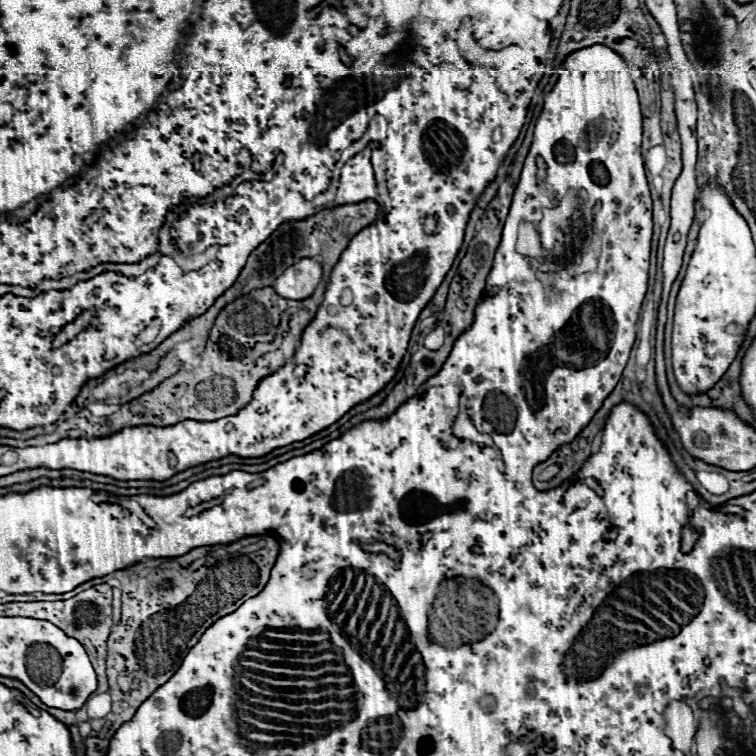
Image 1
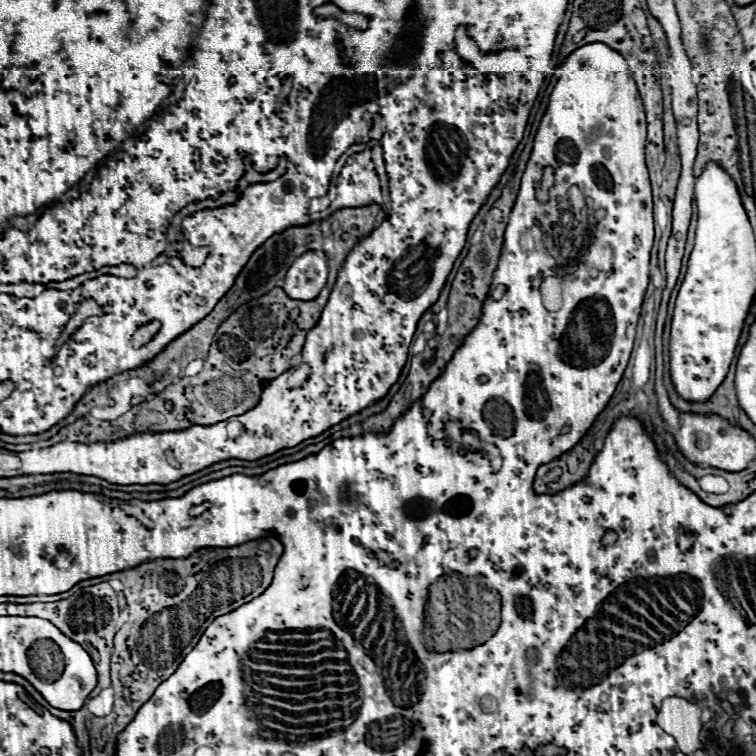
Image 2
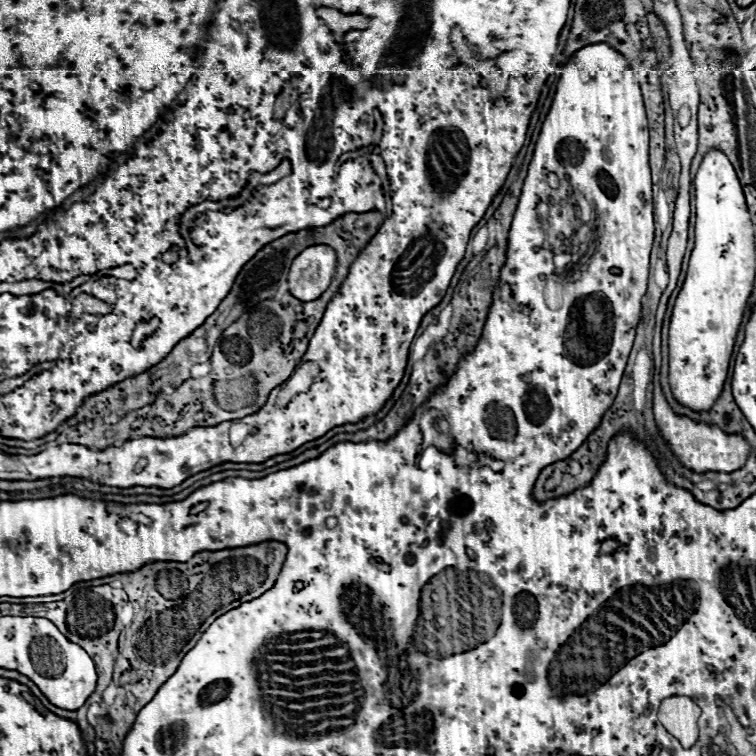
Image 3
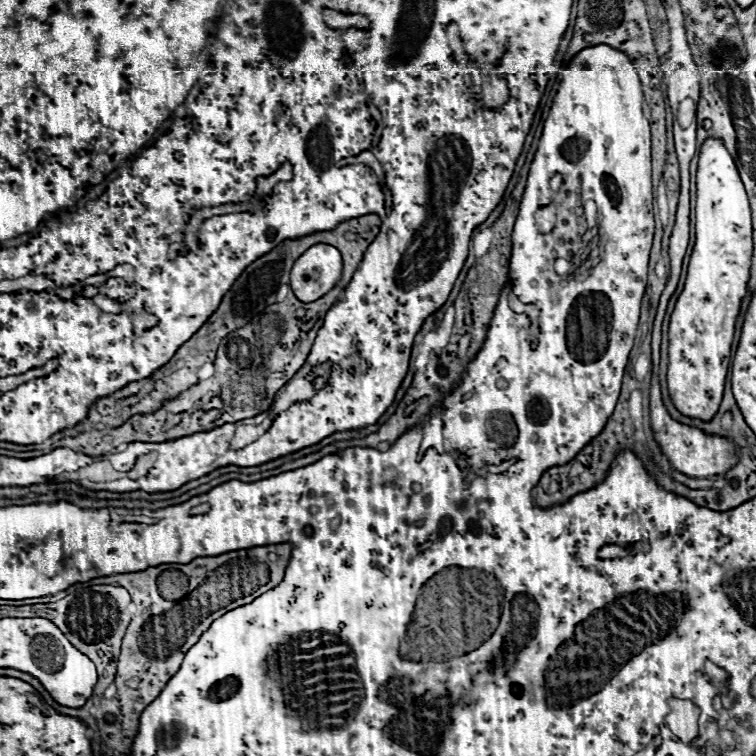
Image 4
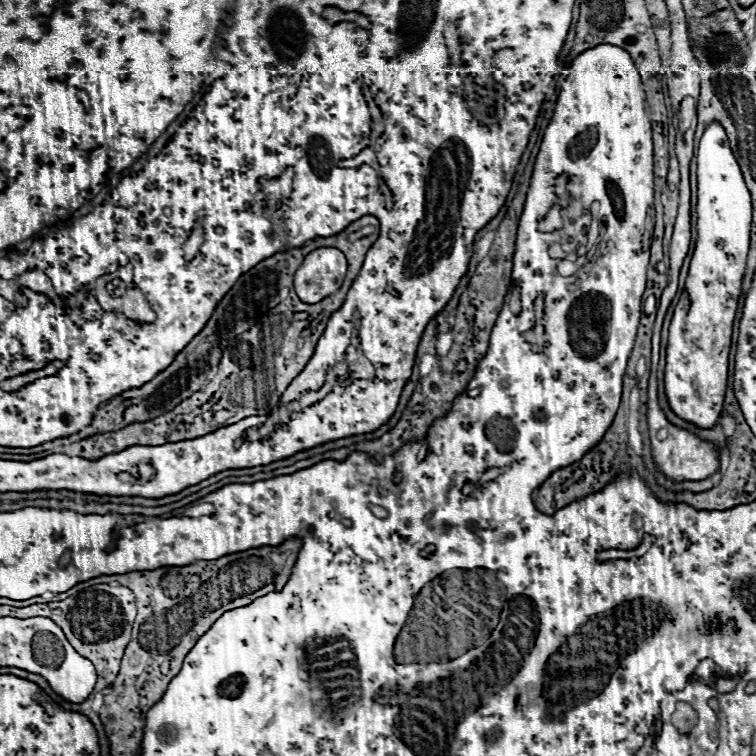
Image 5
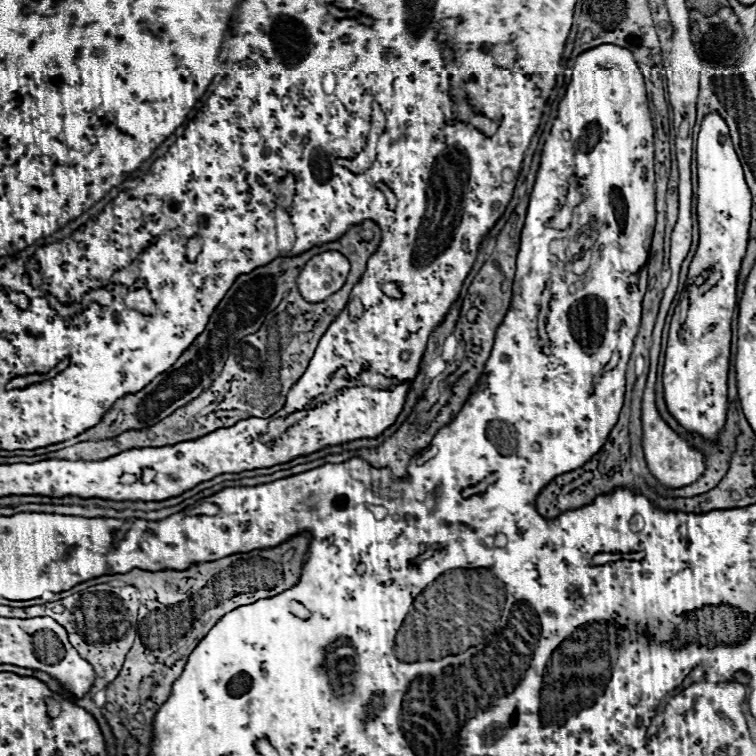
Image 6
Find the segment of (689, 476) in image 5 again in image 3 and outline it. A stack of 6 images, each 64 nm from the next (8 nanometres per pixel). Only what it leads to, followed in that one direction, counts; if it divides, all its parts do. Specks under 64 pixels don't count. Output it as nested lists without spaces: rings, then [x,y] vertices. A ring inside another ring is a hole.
[[[654,380],[654,406],[652,406],[652,410],[654,410],[654,420],[656,420],[656,426],[662,434],[662,438],[666,440],[666,444],[670,446],[670,450],[674,452],[674,456],[678,458],[678,462],[684,468],[690,468],[698,474],[702,474],[702,472],[734,472],[734,470],[742,468],[742,464],[746,462],[750,446],[742,436],[726,434],[718,426],[706,426],[706,424],[692,422],[690,418],[676,416],[664,400],[658,380]]]

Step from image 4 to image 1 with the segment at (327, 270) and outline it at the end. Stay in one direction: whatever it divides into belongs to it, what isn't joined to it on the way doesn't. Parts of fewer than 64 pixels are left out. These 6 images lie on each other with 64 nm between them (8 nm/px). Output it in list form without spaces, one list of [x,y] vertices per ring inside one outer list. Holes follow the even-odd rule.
[[[302,258],[292,264],[274,284],[274,290],[288,300],[310,298],[316,286],[322,282],[322,264],[314,258]]]

